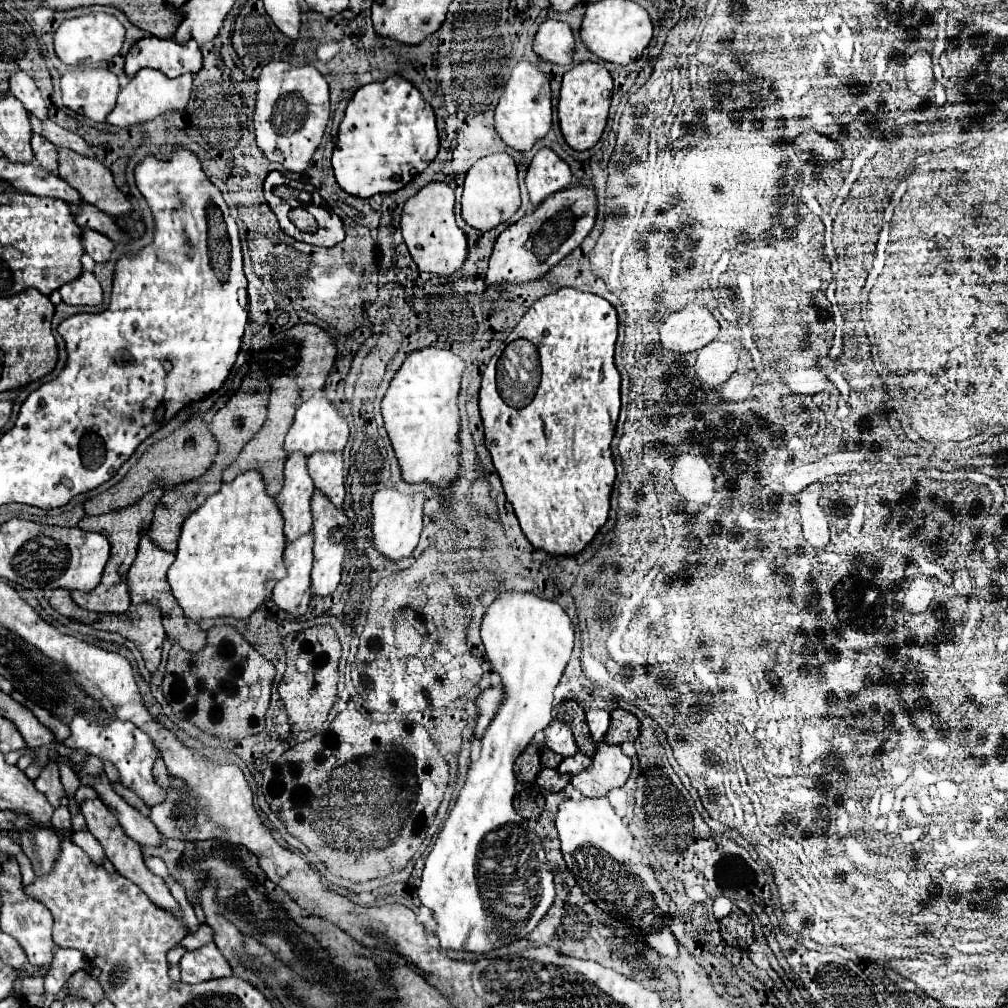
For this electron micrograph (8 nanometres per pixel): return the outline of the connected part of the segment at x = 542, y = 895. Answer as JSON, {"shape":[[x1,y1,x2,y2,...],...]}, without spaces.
{"shape":[[501,591,501,595,487,607,485,615,483,615,483,623,481,623,481,639,483,639,483,645,485,645,485,651,487,651,487,659,491,663,491,667,501,675,501,683,503,683,503,703,499,705,491,725,487,727,487,731,483,733,481,737,481,753,475,761,469,763,469,771,467,771,467,777,465,777,465,785,461,787,459,791,459,797,457,797,457,803,455,807,449,811,449,817,445,819,445,825,443,829,439,831,437,839,435,839,435,845,431,849,431,853,427,855,425,859,425,869,423,869,423,877,421,877,421,885,417,889,419,893,419,899,421,899,421,905,429,907,433,911,433,917,437,921,437,931,435,935,439,937,441,941,441,947,445,949,467,949,467,951,477,951,477,953,485,953,485,951,491,951,495,947,501,947,501,945,507,945,515,939,521,939,525,935,529,935,535,925,541,921,541,917,547,913,547,909,553,905,553,897,555,897,555,885,553,885,553,873,551,873,551,867,547,865,547,859,545,859,545,851,543,851,543,845,541,845,541,839,537,837,537,833,533,829,529,829,529,823,515,813,513,809,513,797,515,797,515,787,517,787,517,775,513,771,513,765,515,765,515,759,521,755,521,751,531,743,531,739,535,737,537,731,543,731,549,723,551,723,551,709,553,709,553,691,565,671,565,665,569,661,569,655,571,655,571,649,573,649,573,625,571,625,571,619,569,615,553,601,547,601,547,599,539,599,531,593,515,593,515,591]]}

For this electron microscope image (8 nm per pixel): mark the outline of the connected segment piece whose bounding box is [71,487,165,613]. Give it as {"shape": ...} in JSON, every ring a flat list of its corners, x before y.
{"shape":[[153,489,149,491,143,499,139,499,135,505,129,505,125,509,117,509,105,515,87,515,79,521,79,527,85,531,95,531,95,533,103,533,109,543,111,543,111,559,107,561,107,567,103,571,103,579,101,583,91,591,91,593,79,593,79,591,71,591,73,601,89,611,97,611,97,613,125,613,131,605,131,597,129,597,129,589,127,589,127,571,131,567,131,563,135,561,137,555,137,545,139,539,149,531,149,525,153,521,153,509,157,505,157,501,161,499,165,489]]}

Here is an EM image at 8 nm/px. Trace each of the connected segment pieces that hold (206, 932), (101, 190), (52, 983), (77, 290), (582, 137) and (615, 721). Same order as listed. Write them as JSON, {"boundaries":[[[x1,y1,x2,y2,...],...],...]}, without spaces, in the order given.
{"boundaries":[[[201,923,201,925,199,925,199,929,197,929,195,933,187,935,187,937,181,941,181,945,183,945,185,949,193,951,193,949,199,949,199,947,203,947,203,945,211,943,211,941,213,941,213,937,215,937,215,931,211,929,211,925]],[[57,149,57,157,59,157,59,169,57,169,59,177,63,177,73,189,77,189,83,201,99,207,103,213,107,213,111,217,127,215,131,211,131,203,115,187,111,171,101,161,97,161,95,157,83,157,83,155,79,155,79,153,71,151,71,149]],[[58,948,55,953,55,959,51,964,51,969,45,975,45,993,59,993,59,989,69,981,69,977,79,971,79,969,86,969,88,962,81,951,72,948]],[[85,269,77,277,77,281,65,283,59,289,59,293,61,293,63,301,69,305,99,305,103,299,99,281,95,279,95,275,91,271,85,271]],[[583,61,563,75,557,113,559,113,561,133,571,149,585,151,585,149,591,149,601,139,601,133,607,123,607,115,609,115,611,91,613,91,613,77,599,63]],[[625,709,611,711,611,725,609,731,605,733,605,743,619,745,623,741,635,741,639,733,641,733,641,723,633,713]]]}

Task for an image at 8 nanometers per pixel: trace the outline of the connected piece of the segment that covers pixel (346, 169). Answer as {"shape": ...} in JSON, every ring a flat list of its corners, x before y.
{"shape":[[401,75,363,85,347,105,333,149,333,171,339,187,355,197,391,193,409,183,435,159,439,137,433,107]]}

